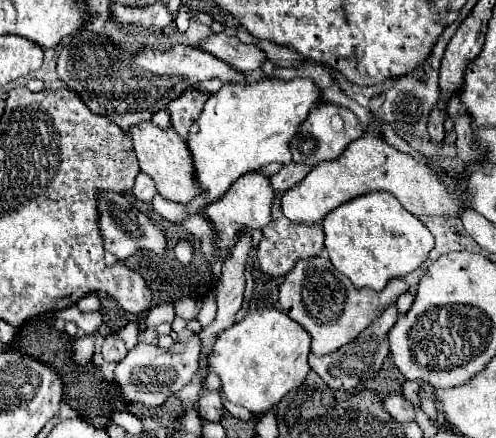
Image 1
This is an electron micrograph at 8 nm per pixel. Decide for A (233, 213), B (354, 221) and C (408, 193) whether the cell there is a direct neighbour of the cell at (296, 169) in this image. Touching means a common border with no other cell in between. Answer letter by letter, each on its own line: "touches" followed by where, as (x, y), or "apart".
A: touches (271, 184)
B: apart
C: touches (299, 182)

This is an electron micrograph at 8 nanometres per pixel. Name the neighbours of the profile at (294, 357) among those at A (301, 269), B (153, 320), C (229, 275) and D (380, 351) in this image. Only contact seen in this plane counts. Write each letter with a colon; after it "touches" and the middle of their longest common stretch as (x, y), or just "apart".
A: touches (299, 325)
B: apart
C: touches (210, 347)
D: touches (308, 361)

